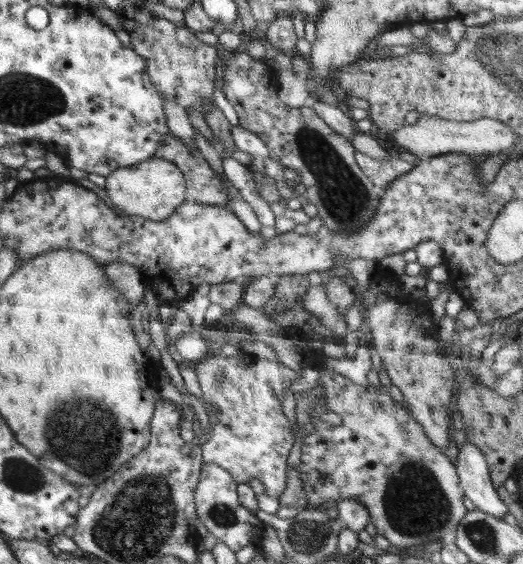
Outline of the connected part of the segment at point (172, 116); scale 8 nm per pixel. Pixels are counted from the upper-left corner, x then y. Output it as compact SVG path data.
M163 93L161 94L163 110L165 110L165 117L167 117L167 126L170 131L170 137L179 139L181 143L185 143L187 147L189 147L191 153L195 153L195 151L198 150L195 131L189 121L188 113L185 113L184 107L168 100Z

